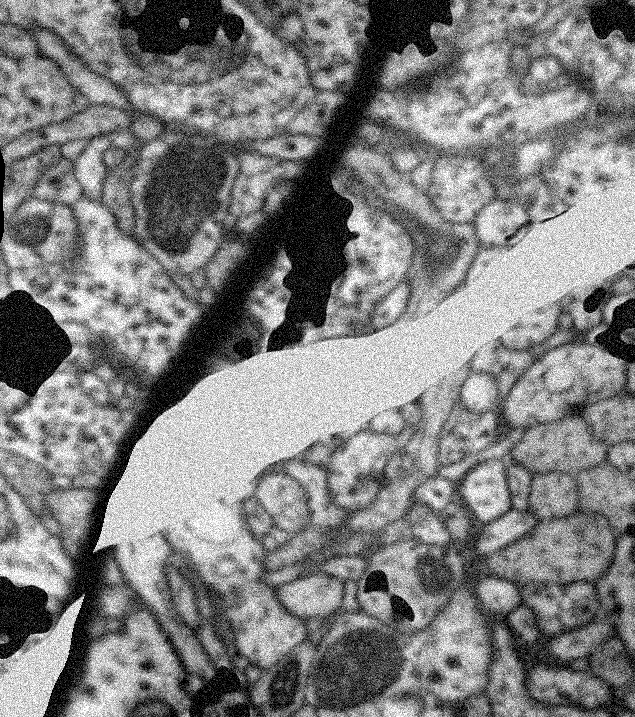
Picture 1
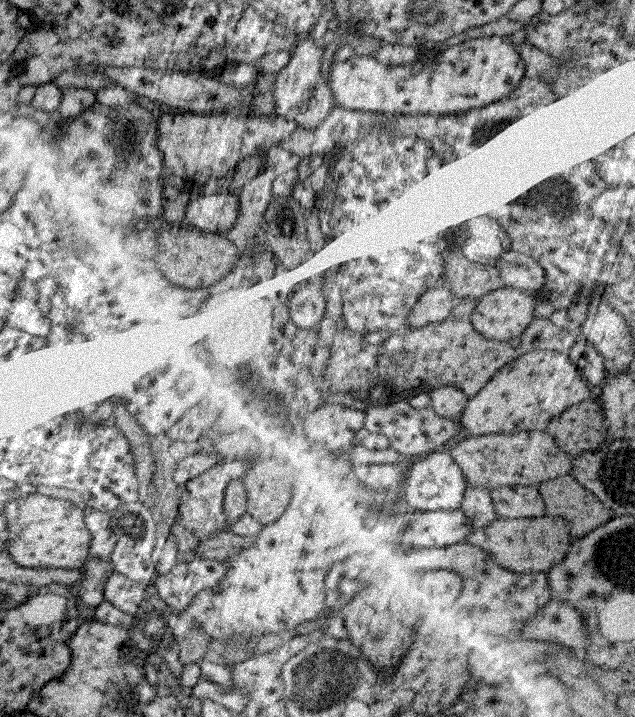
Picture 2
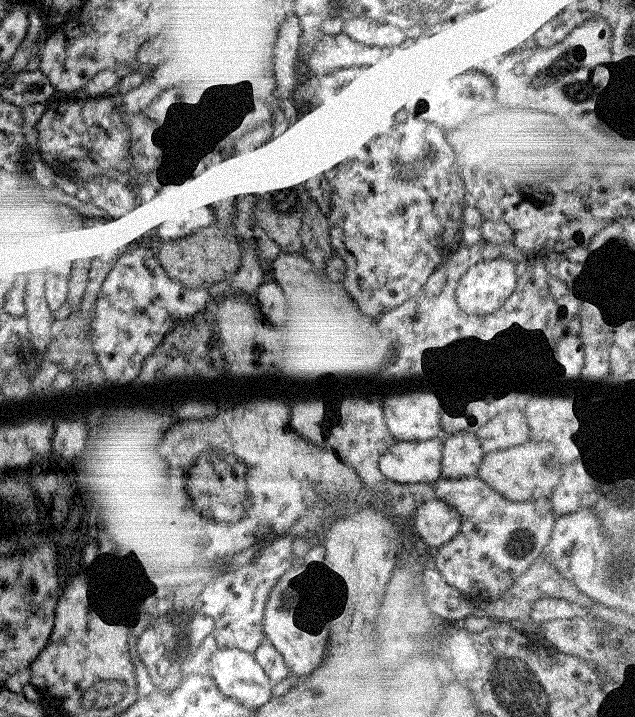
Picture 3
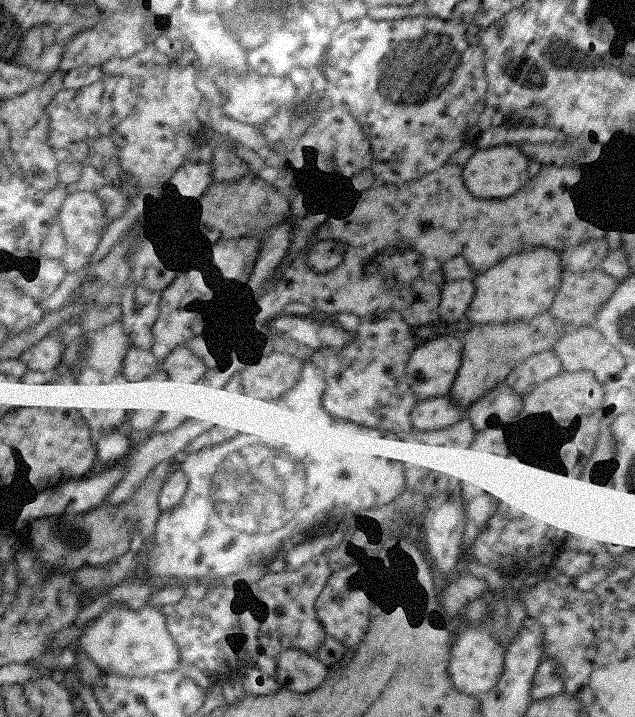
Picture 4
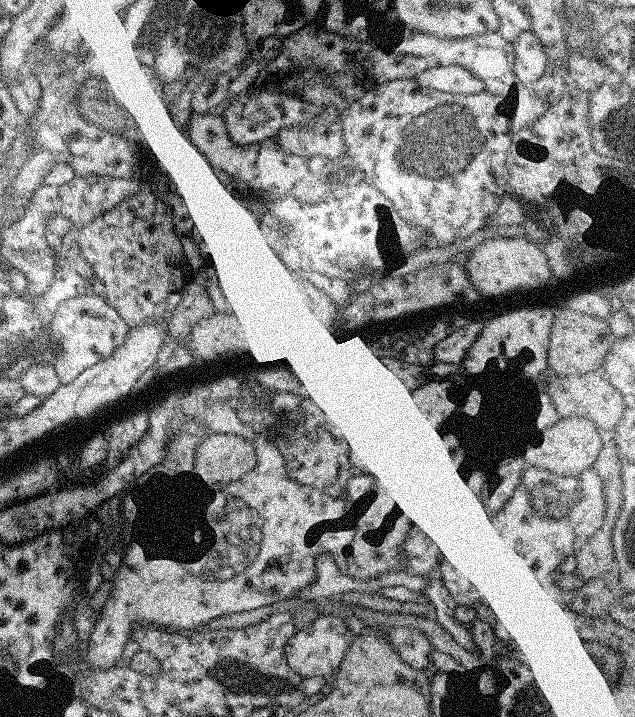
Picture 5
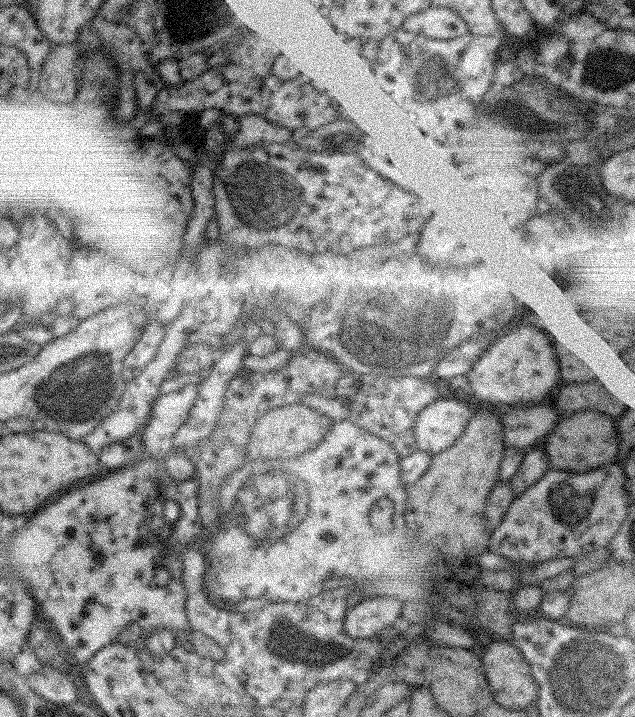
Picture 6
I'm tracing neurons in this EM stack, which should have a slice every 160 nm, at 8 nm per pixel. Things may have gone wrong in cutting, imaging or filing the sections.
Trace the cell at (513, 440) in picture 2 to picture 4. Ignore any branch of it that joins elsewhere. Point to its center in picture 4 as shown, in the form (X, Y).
(490, 353)

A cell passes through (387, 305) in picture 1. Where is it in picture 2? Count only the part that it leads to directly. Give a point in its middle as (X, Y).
(432, 307)

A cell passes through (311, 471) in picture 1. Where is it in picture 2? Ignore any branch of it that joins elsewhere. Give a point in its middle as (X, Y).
(280, 581)

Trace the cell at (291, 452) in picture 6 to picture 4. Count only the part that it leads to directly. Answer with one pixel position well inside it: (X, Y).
(272, 375)

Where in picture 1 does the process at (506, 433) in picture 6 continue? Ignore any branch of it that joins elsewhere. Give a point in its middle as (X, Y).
(550, 494)

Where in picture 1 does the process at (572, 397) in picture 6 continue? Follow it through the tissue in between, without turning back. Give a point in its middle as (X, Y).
(609, 492)

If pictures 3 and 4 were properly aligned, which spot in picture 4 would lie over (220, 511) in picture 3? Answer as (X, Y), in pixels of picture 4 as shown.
(257, 509)

